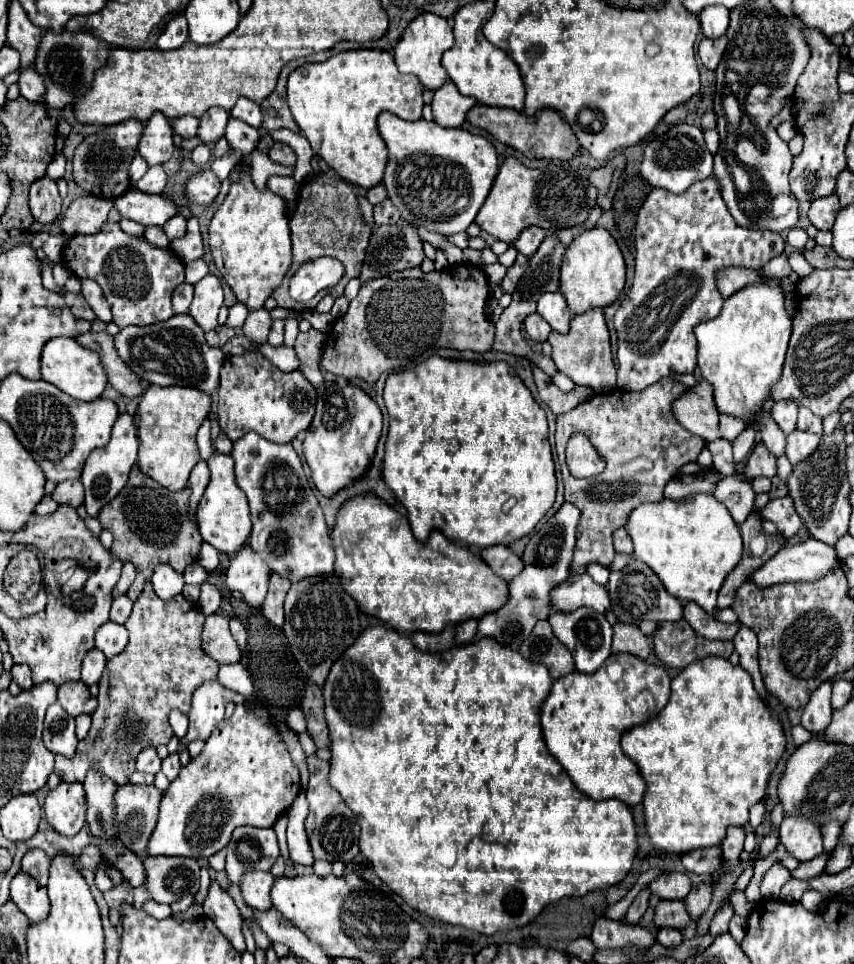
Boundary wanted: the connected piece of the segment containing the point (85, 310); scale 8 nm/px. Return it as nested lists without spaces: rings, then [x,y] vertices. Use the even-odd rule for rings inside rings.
[[[64,293],[64,301],[76,313],[76,317],[82,317],[82,319],[88,319],[88,321],[96,319],[92,307],[86,303],[86,299],[80,293]]]

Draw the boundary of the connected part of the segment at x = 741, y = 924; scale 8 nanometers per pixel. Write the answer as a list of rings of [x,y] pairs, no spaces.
[[[734,915],[730,921],[730,935],[740,943],[744,939],[744,933],[746,933],[746,919]]]

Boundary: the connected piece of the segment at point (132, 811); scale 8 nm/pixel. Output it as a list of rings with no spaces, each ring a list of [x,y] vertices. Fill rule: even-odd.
[[[126,783],[114,793],[118,841],[140,857],[146,851],[150,831],[154,829],[154,823],[158,819],[160,799],[162,791],[154,785]]]

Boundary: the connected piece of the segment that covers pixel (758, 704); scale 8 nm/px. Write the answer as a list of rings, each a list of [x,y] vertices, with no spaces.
[[[712,657],[712,659],[702,659],[698,663],[692,663],[690,667],[680,671],[672,679],[672,695],[670,695],[668,705],[654,719],[646,721],[638,727],[632,727],[622,735],[622,751],[636,763],[642,779],[646,781],[646,793],[644,793],[642,805],[644,805],[646,831],[648,831],[648,837],[650,837],[650,843],[654,845],[654,849],[658,849],[662,853],[690,853],[696,849],[706,849],[706,847],[718,845],[722,841],[722,835],[726,835],[728,827],[744,827],[744,823],[748,821],[748,809],[752,805],[760,803],[766,795],[768,777],[774,771],[780,755],[784,753],[784,745],[786,745],[786,739],[782,733],[782,725],[772,715],[768,705],[758,697],[750,675],[740,665],[732,665],[728,659],[722,659],[722,657]]]

